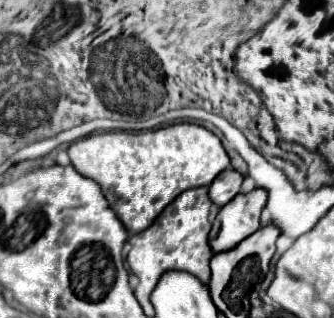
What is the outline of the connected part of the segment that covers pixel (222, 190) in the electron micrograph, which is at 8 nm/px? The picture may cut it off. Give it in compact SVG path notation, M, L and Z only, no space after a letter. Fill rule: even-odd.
M225 169L209 185L209 197L211 197L211 201L223 207L227 201L231 201L231 197L235 197L239 193L241 183L243 183L241 173L237 173L235 169Z

